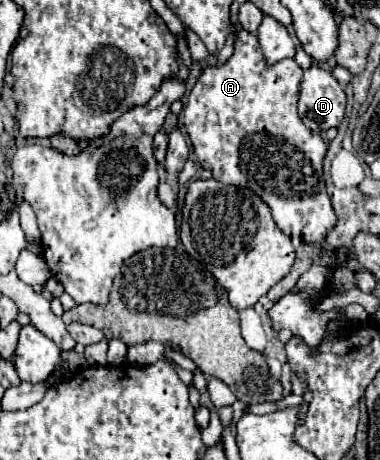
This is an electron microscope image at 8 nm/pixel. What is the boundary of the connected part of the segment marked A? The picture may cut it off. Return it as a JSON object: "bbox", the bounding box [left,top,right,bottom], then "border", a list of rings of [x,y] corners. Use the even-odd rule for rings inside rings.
{"bbox":[184,29,336,245],"border":[[[242,29],[234,43],[232,57],[222,65],[206,65],[194,89],[188,95],[184,109],[184,127],[190,135],[194,155],[204,169],[210,169],[214,179],[226,185],[240,185],[252,189],[272,211],[274,223],[294,241],[308,245],[322,245],[326,235],[336,227],[336,213],[324,189],[322,161],[326,143],[318,133],[312,133],[298,117],[296,101],[300,89],[302,69],[294,59],[266,65],[258,37]]]}

